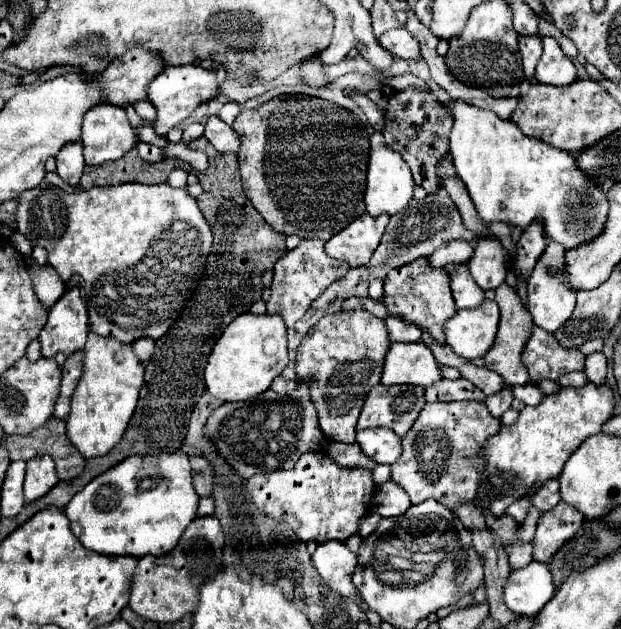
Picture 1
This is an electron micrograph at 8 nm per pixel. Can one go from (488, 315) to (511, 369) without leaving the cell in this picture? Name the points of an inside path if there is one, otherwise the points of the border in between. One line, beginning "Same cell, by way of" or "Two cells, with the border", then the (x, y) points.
Two cells, with the border (483, 358), (486, 355), (486, 352), (489, 352), (490, 348), (492, 348), (492, 346), (494, 345), (497, 329), (499, 326), (499, 306), (495, 300)

